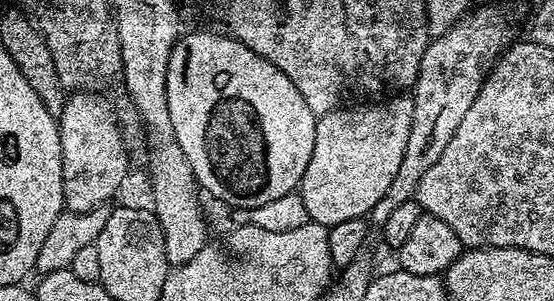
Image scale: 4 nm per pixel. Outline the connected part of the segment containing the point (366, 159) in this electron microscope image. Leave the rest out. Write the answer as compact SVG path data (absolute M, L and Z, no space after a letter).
M393 94L376 102L357 102L352 106L342 106L334 112L317 117L315 150L311 150L311 162L307 162L307 170L299 185L299 195L303 198L303 206L307 206L307 214L312 223L332 226L368 217L371 206L375 206L375 202L383 198L387 186L391 186L395 173L403 163L407 134L411 134L412 113L412 95Z

